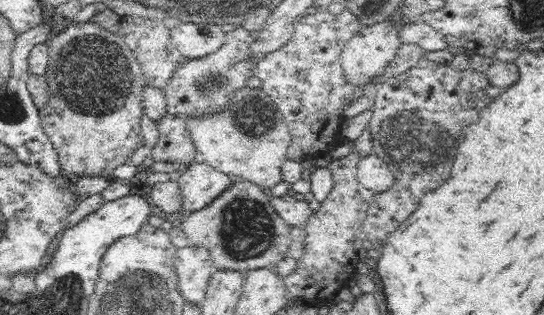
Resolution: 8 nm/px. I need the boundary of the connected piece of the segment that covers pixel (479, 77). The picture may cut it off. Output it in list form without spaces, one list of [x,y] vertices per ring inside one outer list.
[[[421,58],[406,72],[392,77],[378,86],[372,108],[373,117],[370,119],[368,129],[372,132],[372,151],[383,158],[386,166],[389,166],[393,171],[394,181],[390,190],[384,194],[376,195],[376,198],[369,204],[367,217],[363,222],[363,237],[370,242],[382,243],[392,230],[396,230],[398,225],[418,208],[418,200],[426,192],[436,190],[438,186],[442,186],[444,180],[448,180],[450,166],[456,158],[458,138],[462,128],[478,122],[479,112],[497,98],[497,95],[494,98],[491,97],[491,86],[486,72],[479,72],[471,66],[458,71],[451,65],[446,66],[426,58]]]

